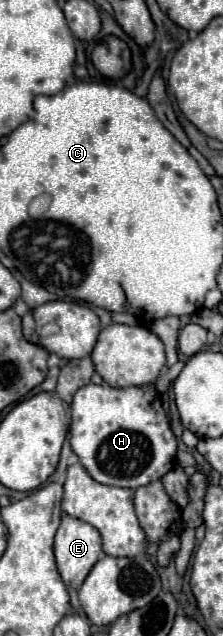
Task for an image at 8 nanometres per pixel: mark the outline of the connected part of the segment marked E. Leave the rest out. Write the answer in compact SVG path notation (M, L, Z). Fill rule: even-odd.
M63 514L61 526L55 534L55 558L63 582L69 588L79 588L99 556L99 532L91 524Z

